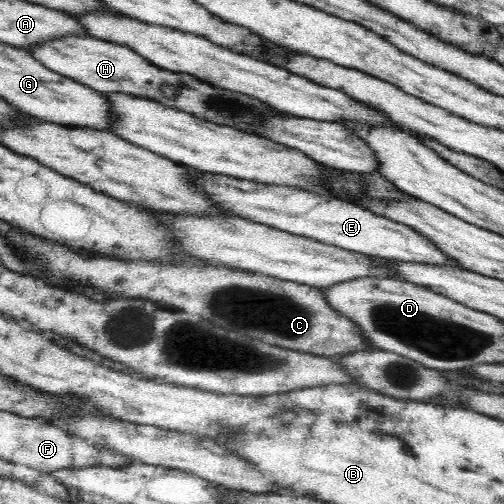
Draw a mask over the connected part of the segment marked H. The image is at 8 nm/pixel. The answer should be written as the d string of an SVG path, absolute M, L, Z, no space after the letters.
M62 37L28 50L44 67L105 94L125 94L151 100L195 116L204 123L223 125L252 136L263 136L261 122L280 113L260 99L214 86L195 76L152 65L128 46L94 37Z

